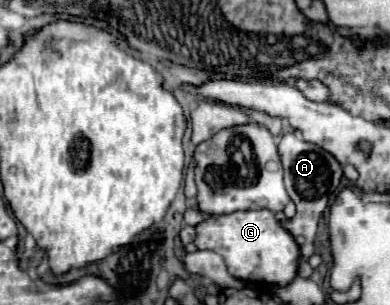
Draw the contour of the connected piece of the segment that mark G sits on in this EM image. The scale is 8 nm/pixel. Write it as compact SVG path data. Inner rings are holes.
M244 210L226 216L210 216L196 226L194 242L200 250L218 252L224 258L228 272L242 282L288 286L298 274L300 248L270 210Z

